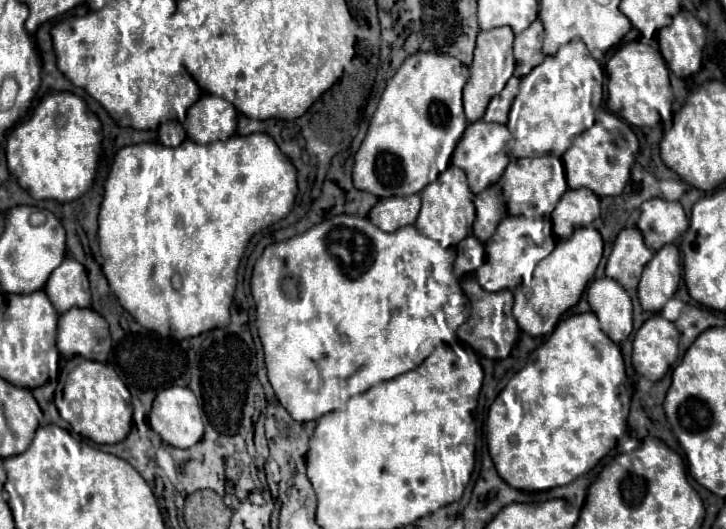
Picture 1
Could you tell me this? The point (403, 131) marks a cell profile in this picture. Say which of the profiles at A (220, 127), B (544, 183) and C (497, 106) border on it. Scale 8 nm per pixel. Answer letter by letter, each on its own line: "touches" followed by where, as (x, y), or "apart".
A: apart
B: apart
C: apart

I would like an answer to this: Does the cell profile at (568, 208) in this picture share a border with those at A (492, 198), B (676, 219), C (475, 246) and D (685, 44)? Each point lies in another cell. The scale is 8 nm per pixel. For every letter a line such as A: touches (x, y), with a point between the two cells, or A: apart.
A: apart
B: apart
C: apart
D: apart

